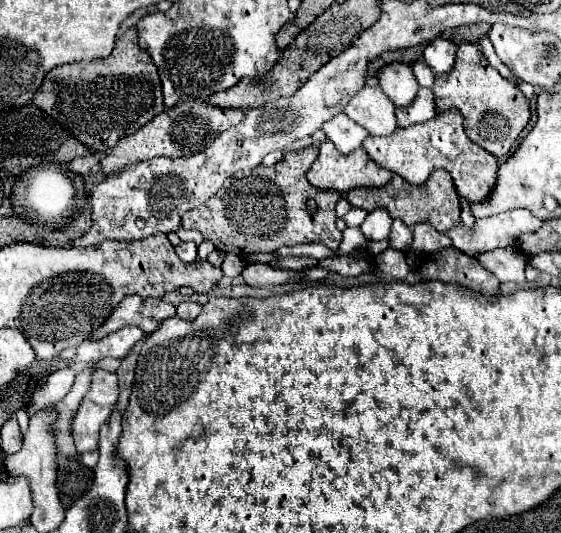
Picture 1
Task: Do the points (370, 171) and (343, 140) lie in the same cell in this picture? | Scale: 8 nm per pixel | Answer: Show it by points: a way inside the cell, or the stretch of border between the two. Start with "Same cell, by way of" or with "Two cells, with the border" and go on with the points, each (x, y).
Two cells, with the border (327, 139), (330, 139), (342, 154), (349, 154), (362, 147)

